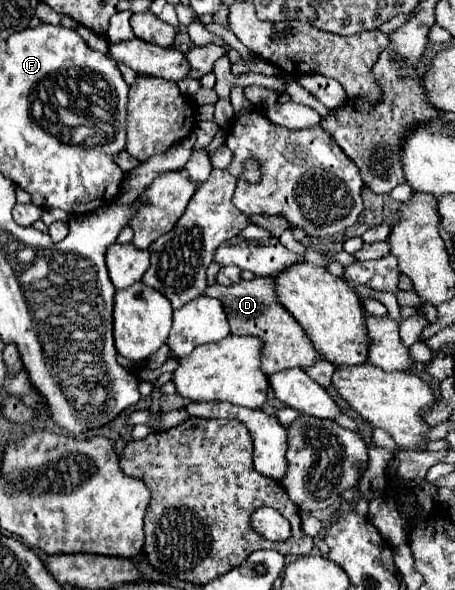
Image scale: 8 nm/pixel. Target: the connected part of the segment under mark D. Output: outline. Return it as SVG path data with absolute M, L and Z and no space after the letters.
M255 277L253 281L239 281L235 285L209 285L205 289L207 297L215 297L223 303L223 309L229 317L229 325L233 335L253 335L263 341L261 349L261 371L271 375L283 369L299 367L305 369L321 359L321 355L315 351L315 347L309 343L309 337L303 333L301 325L285 313L285 309L275 299L275 281L271 277Z

